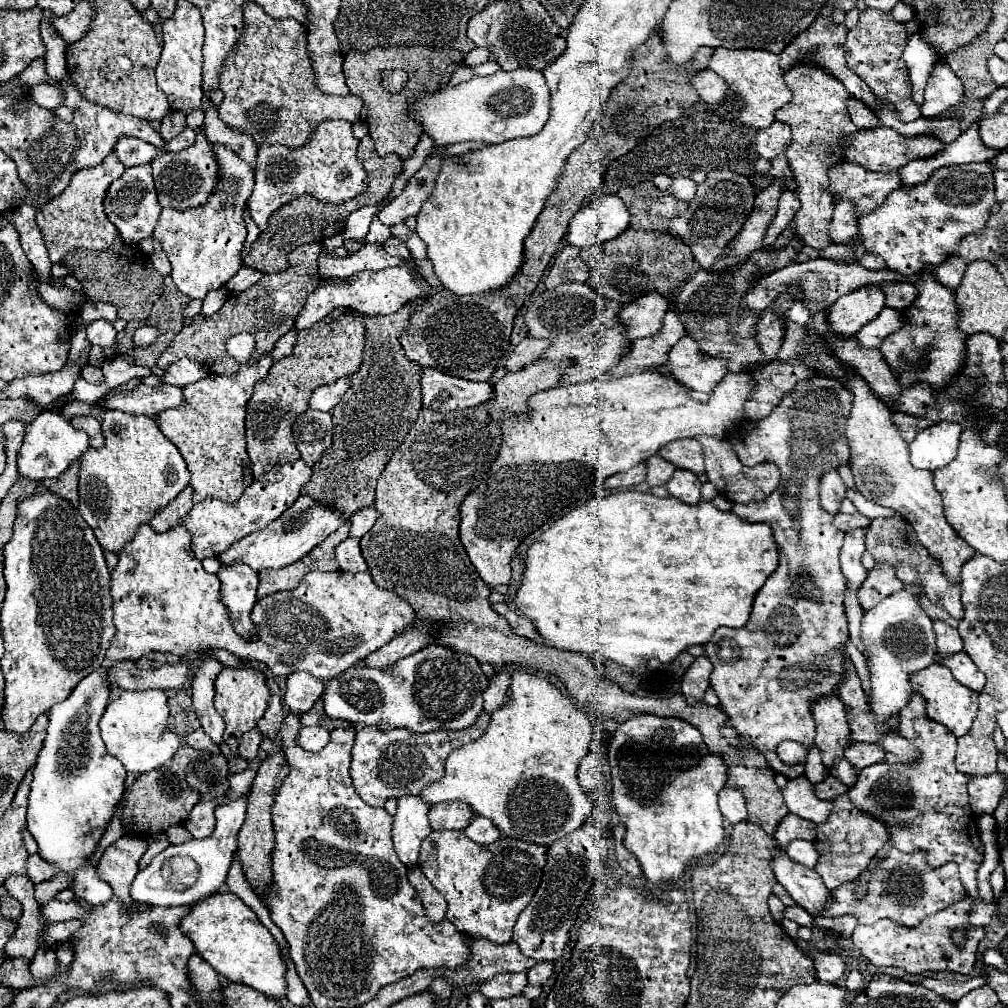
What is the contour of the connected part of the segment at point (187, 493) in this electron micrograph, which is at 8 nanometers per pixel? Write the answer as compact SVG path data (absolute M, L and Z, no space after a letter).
M186 487L186 489L182 489L182 493L178 493L178 497L174 501L170 501L164 509L160 509L150 519L150 527L156 531L170 529L170 527L178 525L190 509L192 509L192 489Z

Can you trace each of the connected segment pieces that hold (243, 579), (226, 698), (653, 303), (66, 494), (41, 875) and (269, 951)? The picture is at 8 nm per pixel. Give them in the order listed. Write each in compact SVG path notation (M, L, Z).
M230 563L222 565L216 577L220 579L220 601L228 609L230 623L244 641L250 641L254 635L250 613L256 603L258 573L246 563Z
M242 667L242 669L222 669L222 673L216 677L216 695L214 695L214 707L222 715L226 723L224 731L224 743L228 743L232 755L238 751L238 743L242 733L256 727L256 723L262 719L270 699L270 689L266 689L264 673L254 667Z
M654 291L624 305L620 311L620 321L624 321L626 325L626 337L630 341L636 341L640 337L650 337L658 333L666 309L668 309L668 299Z
M74 461L74 465L70 465L70 469L66 469L66 473L62 473L54 479L42 481L44 489L70 501L76 507L78 505L78 469L80 469L80 461Z
M30 855L28 857L28 875L30 881L36 885L42 880L48 880L51 874L56 874L59 870L54 865L48 865L40 861L40 855Z
M218 891L194 905L180 921L180 931L190 937L196 953L232 983L248 985L268 997L286 995L286 965L270 931L258 921L256 913L234 893Z

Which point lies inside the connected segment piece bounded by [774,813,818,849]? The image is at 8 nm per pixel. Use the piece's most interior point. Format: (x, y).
(792, 827)

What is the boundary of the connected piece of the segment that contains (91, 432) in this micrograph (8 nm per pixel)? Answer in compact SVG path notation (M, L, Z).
M92 415L74 417L70 423L72 423L74 429L80 429L80 431L88 433L88 437L90 437L90 447L102 447L104 437L102 437L102 431L100 431L100 421L98 421L96 417L92 417Z

